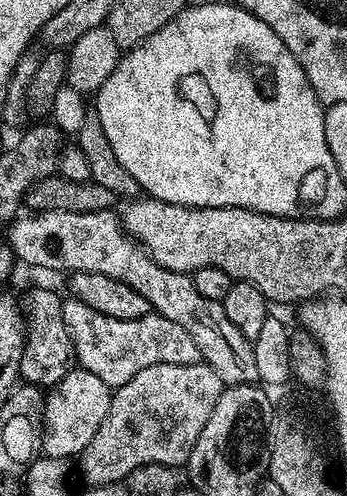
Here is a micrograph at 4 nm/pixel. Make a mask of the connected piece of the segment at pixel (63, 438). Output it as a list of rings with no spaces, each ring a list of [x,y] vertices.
[[[72,367],[56,385],[50,386],[41,414],[41,449],[48,457],[78,458],[89,447],[97,427],[101,427],[109,412],[112,386],[107,385],[93,371]]]

